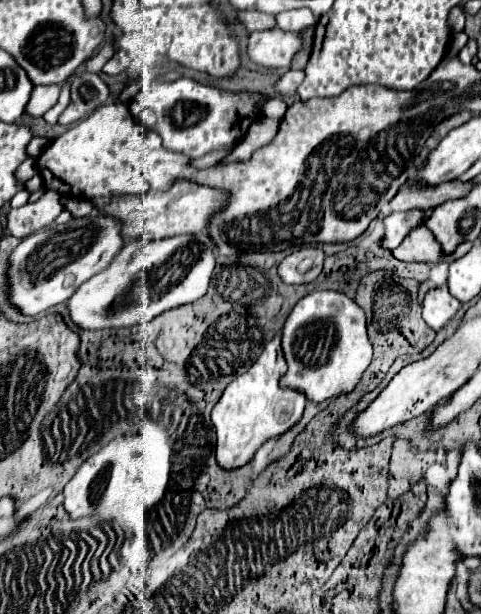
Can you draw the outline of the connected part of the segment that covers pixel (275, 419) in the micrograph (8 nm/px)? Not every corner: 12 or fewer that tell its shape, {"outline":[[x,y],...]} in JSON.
{"outline":[[281,335],[225,387],[211,413],[221,467],[245,465],[301,419],[281,387]]}

